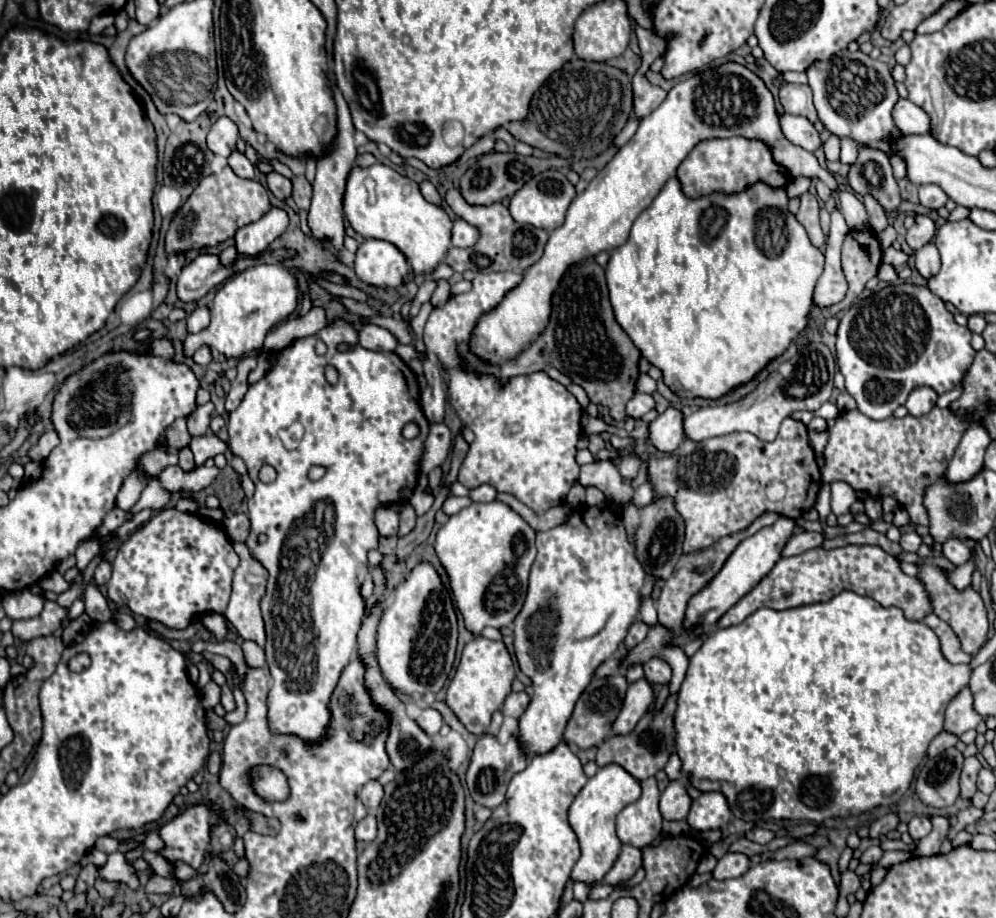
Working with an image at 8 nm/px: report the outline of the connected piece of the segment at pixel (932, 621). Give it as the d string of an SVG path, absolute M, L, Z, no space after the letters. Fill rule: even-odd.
M931 613L931 615L925 617L923 623L929 625L929 627L935 631L935 635L939 637L941 653L943 653L943 657L945 657L949 663L969 663L969 661L971 661L971 655L967 655L967 653L961 651L959 639L955 637L953 629L951 629L945 621L941 621L937 615Z

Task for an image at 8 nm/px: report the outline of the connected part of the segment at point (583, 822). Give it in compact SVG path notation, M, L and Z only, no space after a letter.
M607 765L593 775L587 785L577 793L573 805L569 807L569 825L575 831L581 845L581 859L571 871L575 883L585 883L587 887L597 887L603 883L607 871L613 867L621 853L621 841L615 833L615 819L621 809L635 803L641 795L639 781L633 779L623 767Z

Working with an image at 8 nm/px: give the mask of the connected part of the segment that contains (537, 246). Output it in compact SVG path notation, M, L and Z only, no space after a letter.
M449 189L445 195L445 201L449 203L449 207L453 211L457 211L457 217L479 217L479 231L481 231L479 241L469 249L449 249L449 253L447 253L445 263L451 265L455 271L463 273L463 271L471 269L475 273L491 273L491 271L521 273L543 255L543 247L549 239L549 233L545 229L537 229L533 225L521 225L521 223L513 221L505 203L469 205L461 197L459 189Z

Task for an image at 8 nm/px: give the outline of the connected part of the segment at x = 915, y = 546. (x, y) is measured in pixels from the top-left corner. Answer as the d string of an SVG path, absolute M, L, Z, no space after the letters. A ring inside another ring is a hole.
M911 531L911 533L905 533L905 535L901 535L901 547L903 547L903 551L911 551L911 553L917 553L919 551L919 547L921 547L921 543L923 543L923 539L915 533L915 531Z

